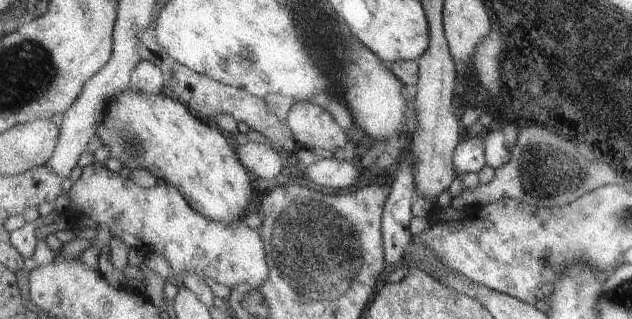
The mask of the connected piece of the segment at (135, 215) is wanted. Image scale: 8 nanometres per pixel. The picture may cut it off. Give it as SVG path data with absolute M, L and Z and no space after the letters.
M98 161L83 168L81 176L73 183L68 194L71 200L66 212L69 216L78 219L89 217L97 225L107 226L115 236L123 239L126 248L134 247L143 254L163 255L170 263L170 273L183 278L194 273L202 279L210 278L229 288L242 282L250 282L258 287L269 279L269 263L261 230L247 227L242 220L231 224L215 222L194 209L176 186L158 182L149 188L138 187L130 177L124 178L120 172L114 172L102 161Z

